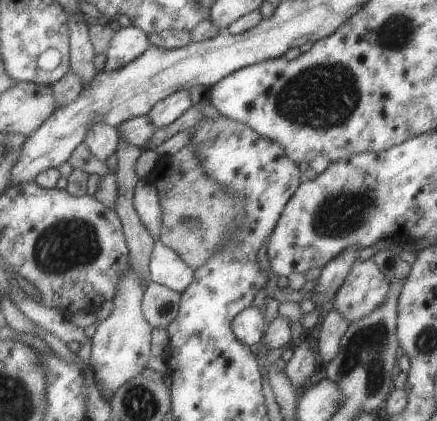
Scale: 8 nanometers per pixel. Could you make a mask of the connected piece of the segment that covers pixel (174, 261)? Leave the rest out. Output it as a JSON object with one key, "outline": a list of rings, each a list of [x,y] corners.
{"outline":[[[160,240],[153,244],[150,263],[152,281],[181,293],[192,280],[193,270]]]}

